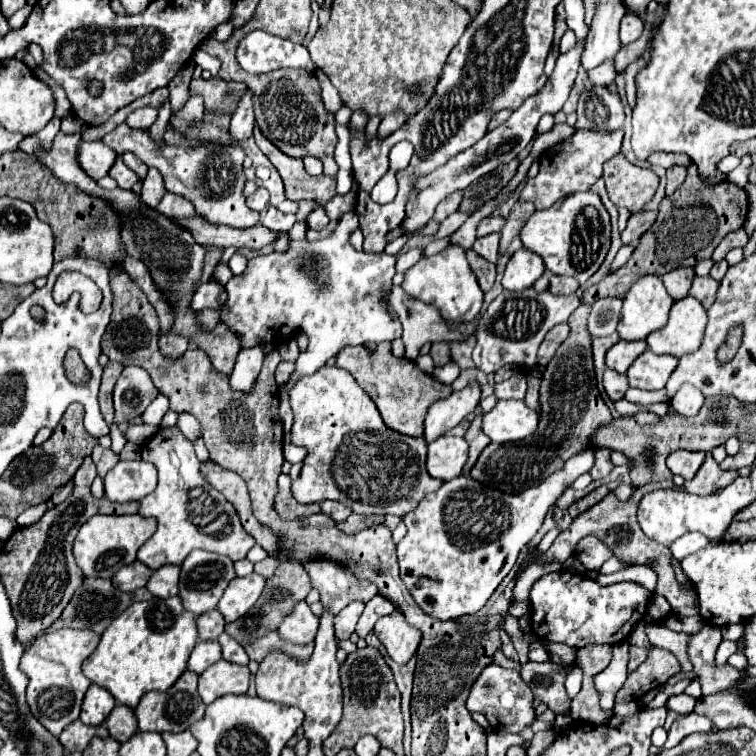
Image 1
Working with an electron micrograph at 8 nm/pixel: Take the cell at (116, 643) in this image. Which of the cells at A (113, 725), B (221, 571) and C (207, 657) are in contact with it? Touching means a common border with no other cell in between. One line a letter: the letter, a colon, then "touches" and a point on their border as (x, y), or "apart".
A: touches (125, 705)
B: touches (183, 606)
C: touches (188, 657)

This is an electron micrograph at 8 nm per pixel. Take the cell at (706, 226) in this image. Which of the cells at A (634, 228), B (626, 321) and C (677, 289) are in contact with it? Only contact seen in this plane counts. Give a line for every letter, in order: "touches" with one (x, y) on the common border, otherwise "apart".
A: touches (649, 228)
B: touches (639, 280)
C: touches (677, 267)

